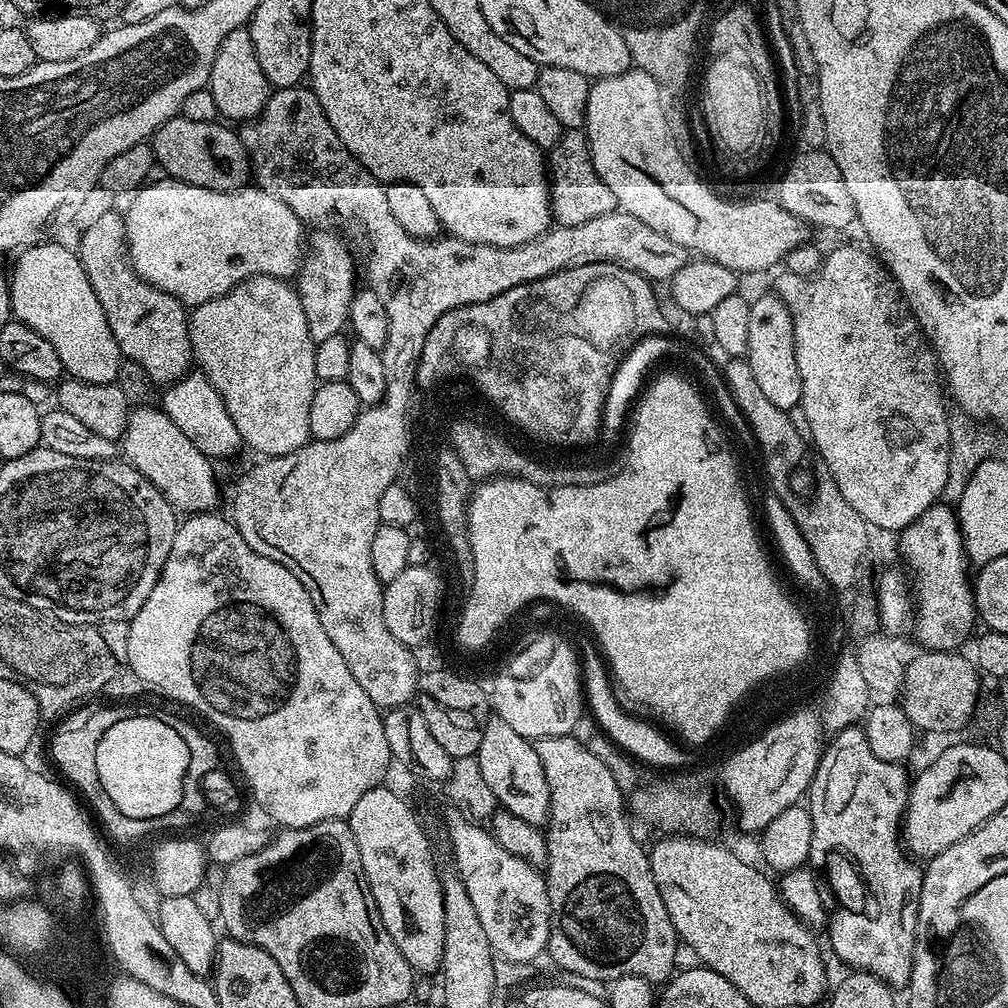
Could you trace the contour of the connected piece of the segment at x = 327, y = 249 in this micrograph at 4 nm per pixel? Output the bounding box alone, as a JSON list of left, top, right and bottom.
[296,242,358,344]

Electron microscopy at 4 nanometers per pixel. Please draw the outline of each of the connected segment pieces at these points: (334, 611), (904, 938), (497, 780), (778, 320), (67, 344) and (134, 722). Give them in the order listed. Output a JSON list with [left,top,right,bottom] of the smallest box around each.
[[230,380,418,710],[806,727,924,989],[475,714,552,825],[746,294,802,412],[11,242,122,384],[96,715,188,819]]

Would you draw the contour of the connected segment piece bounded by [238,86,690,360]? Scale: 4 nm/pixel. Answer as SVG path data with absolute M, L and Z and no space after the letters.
M308 86L275 89L269 95L263 110L257 112L253 119L239 125L238 135L251 164L255 187L278 198L278 202L286 202L286 206L290 206L290 210L294 210L294 214L298 214L298 218L307 225L312 226L314 222L332 224L337 216L352 239L356 240L359 236L362 238L363 279L365 276L368 279L365 280L367 287L372 288L378 298L382 298L382 306L386 306L386 318L390 318L390 334L386 344L388 348L392 348L392 352L404 352L408 360L416 356L416 348L424 348L434 322L438 322L442 314L463 304L486 302L514 286L546 278L563 268L617 264L626 270L642 274L650 281L668 282L690 259L687 248L678 246L678 242L670 242L666 234L650 230L646 222L638 222L634 214L623 210L602 214L602 218L593 218L591 222L582 222L578 226L553 226L537 240L513 248L471 244L447 234L431 240L414 238L406 234L406 230L398 226L398 218L390 214L385 185L371 176L346 149L340 147L340 139L334 134L334 126L330 126L330 118L326 118L318 98Z

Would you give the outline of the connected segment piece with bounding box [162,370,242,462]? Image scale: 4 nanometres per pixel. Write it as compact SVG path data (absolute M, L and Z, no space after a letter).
M189 371L183 380L167 385L163 392L163 412L170 418L170 422L174 422L174 426L178 426L178 430L182 430L182 434L186 434L186 438L190 438L190 442L194 442L194 446L198 446L198 450L202 450L202 454L208 456L209 460L228 460L242 452L238 426L234 426L230 413L226 411L226 402L222 402L218 390L214 390L214 386L204 377L203 372Z

